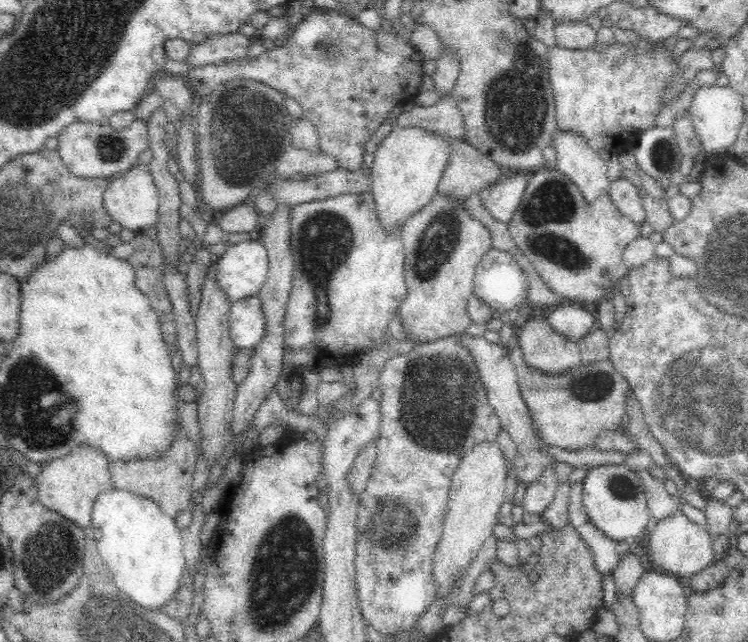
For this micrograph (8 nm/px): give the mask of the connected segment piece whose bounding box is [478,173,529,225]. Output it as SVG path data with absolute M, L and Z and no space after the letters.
M512 173L508 180L502 182L502 186L498 184L478 194L482 206L494 220L507 225L510 223L524 195L528 177L528 173Z

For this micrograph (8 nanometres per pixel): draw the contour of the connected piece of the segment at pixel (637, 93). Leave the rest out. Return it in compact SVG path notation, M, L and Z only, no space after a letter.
M640 39L637 42L640 48L634 44L620 44L618 40L611 45L598 42L595 47L582 50L560 48L558 45L549 48L548 70L556 105L556 130L584 137L595 151L606 148L613 151L616 149L613 137L617 131L626 130L624 126L628 126L628 132L636 136L652 127L655 116L662 111L658 105L660 88L678 72L678 59L672 53L673 41L659 40L652 44L650 40Z

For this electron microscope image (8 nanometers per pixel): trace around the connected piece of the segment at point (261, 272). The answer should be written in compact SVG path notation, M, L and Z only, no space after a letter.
M260 240L228 246L219 264L219 284L231 302L257 297L267 279L269 259Z

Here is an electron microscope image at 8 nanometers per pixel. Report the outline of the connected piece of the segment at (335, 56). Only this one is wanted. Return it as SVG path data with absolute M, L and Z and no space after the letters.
M311 9L304 13L302 21L296 25L292 25L292 30L286 36L286 42L280 44L280 46L272 44L269 49L266 49L261 55L254 57L251 60L245 59L242 64L240 63L224 63L224 64L211 64L202 68L192 69L185 75L191 88L199 97L209 95L212 89L218 84L228 82L228 80L234 80L236 78L243 78L244 80L254 80L262 84L267 84L270 88L276 89L283 95L286 94L289 97L295 98L298 104L302 107L305 117L316 127L319 148L321 148L328 156L331 156L338 167L343 167L348 170L360 170L363 164L362 155L364 154L364 146L366 142L372 138L372 134L376 132L377 128L382 124L384 118L386 118L390 110L394 110L396 106L407 105L417 94L417 87L422 84L422 78L426 75L424 72L424 54L412 44L410 41L410 35L412 30L404 25L395 25L394 32L390 30L371 30L364 27L359 21L357 21L354 14L350 12L332 10L332 9Z

